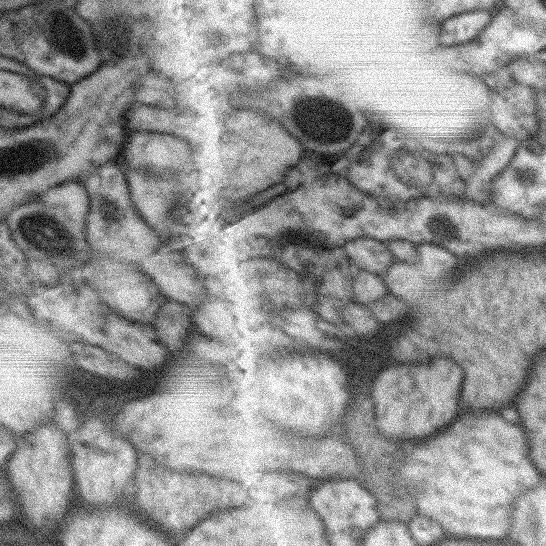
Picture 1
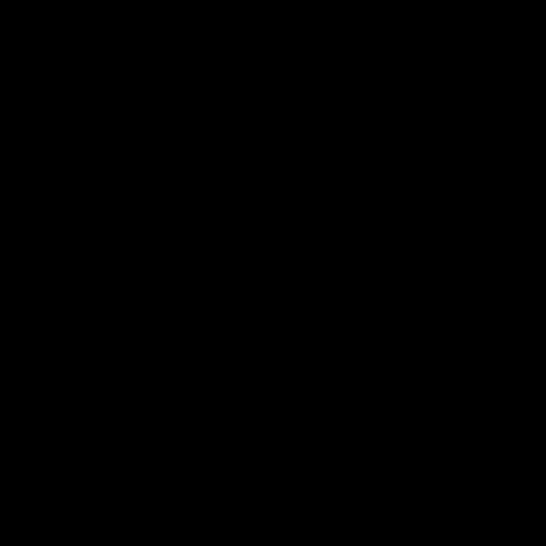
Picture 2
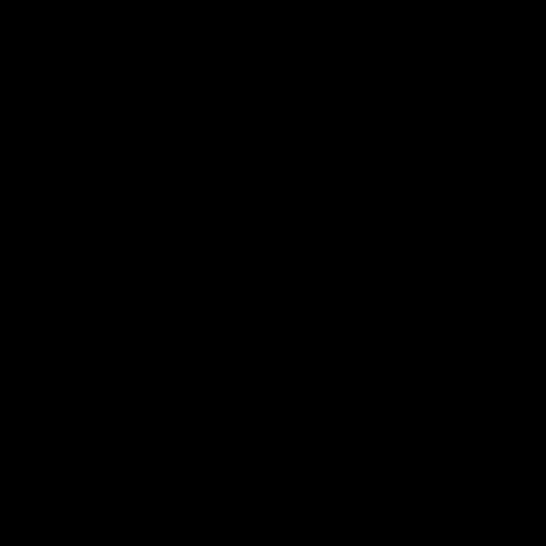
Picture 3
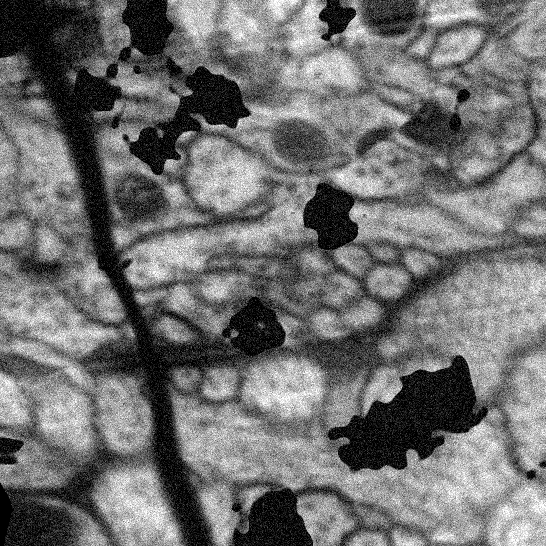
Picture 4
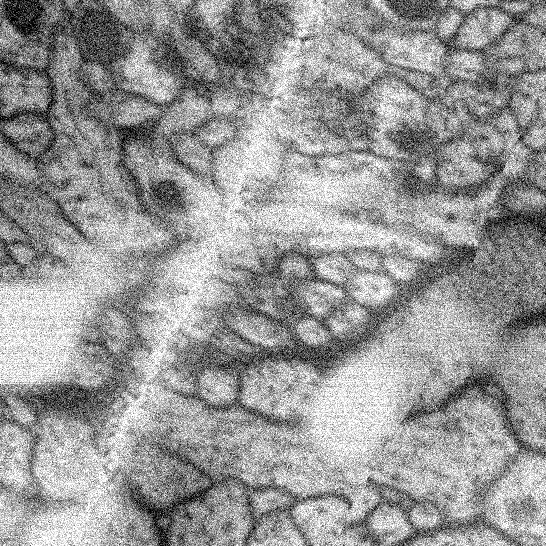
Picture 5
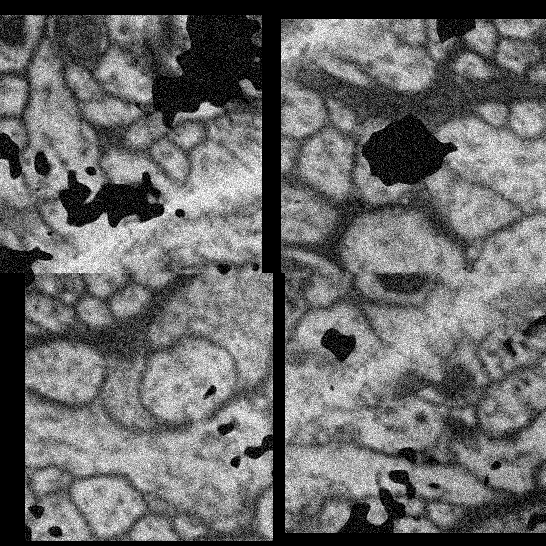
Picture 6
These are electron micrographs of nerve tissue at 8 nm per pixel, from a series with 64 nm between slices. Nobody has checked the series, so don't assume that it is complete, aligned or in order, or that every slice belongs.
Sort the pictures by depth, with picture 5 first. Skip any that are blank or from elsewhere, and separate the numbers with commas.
5, 6, 4, 1

